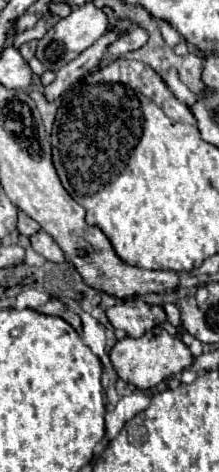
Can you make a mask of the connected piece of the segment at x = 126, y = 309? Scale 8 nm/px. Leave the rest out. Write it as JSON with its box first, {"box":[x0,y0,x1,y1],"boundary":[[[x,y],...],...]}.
{"box":[108,298,166,338],"boundary":[[[130,298],[108,310],[108,320],[114,328],[126,330],[132,338],[142,338],[156,326],[166,322],[162,306],[150,306],[142,298]]]}

